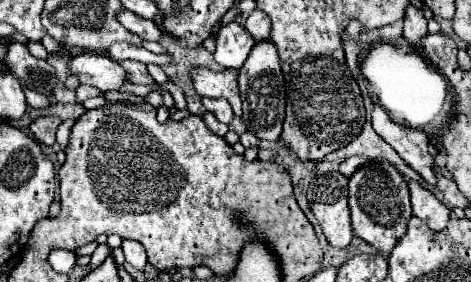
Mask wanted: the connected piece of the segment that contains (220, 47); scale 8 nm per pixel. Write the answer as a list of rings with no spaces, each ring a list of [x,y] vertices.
[[[239,23],[221,25],[217,35],[217,49],[215,49],[215,61],[225,69],[239,71],[255,45],[255,39],[247,35],[247,29]]]

